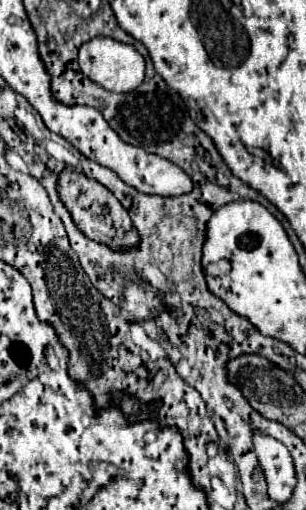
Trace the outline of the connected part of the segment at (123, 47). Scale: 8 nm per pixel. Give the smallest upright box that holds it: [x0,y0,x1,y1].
[79,37,145,93]

